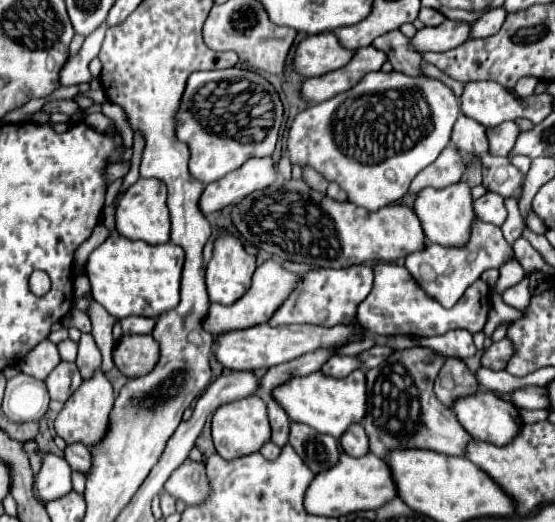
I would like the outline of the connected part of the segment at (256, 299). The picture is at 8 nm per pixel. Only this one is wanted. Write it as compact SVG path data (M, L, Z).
M267 259L263 261L255 275L253 275L253 283L249 287L249 291L235 301L233 305L211 305L209 315L205 317L203 325L207 331L211 331L213 335L225 333L225 331L233 331L233 329L247 329L251 325L259 325L259 323L267 323L271 319L271 315L275 313L275 309L279 309L279 305L291 295L291 291L295 289L295 285L301 281L303 277L297 273L287 271L279 259Z

